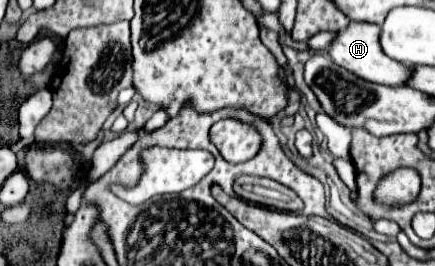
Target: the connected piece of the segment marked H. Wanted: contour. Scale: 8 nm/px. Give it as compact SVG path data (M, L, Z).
M368 22L350 24L344 32L340 32L336 40L330 44L330 56L338 66L346 68L358 78L364 78L374 84L384 84L384 86L406 86L406 82L412 78L414 72L410 66L400 64L384 54L384 50L380 48L380 26Z

